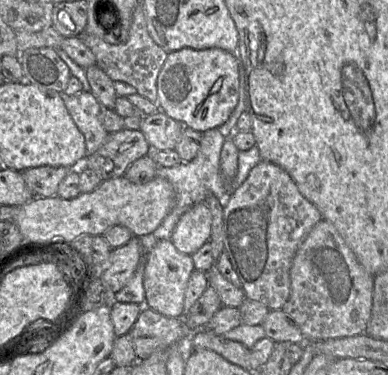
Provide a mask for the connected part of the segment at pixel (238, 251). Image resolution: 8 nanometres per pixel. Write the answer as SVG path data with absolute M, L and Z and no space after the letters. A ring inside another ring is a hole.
M261 160L246 180L224 201L224 252L248 300L281 310L290 296L293 258L312 228L322 219L319 210L298 190L280 166Z

